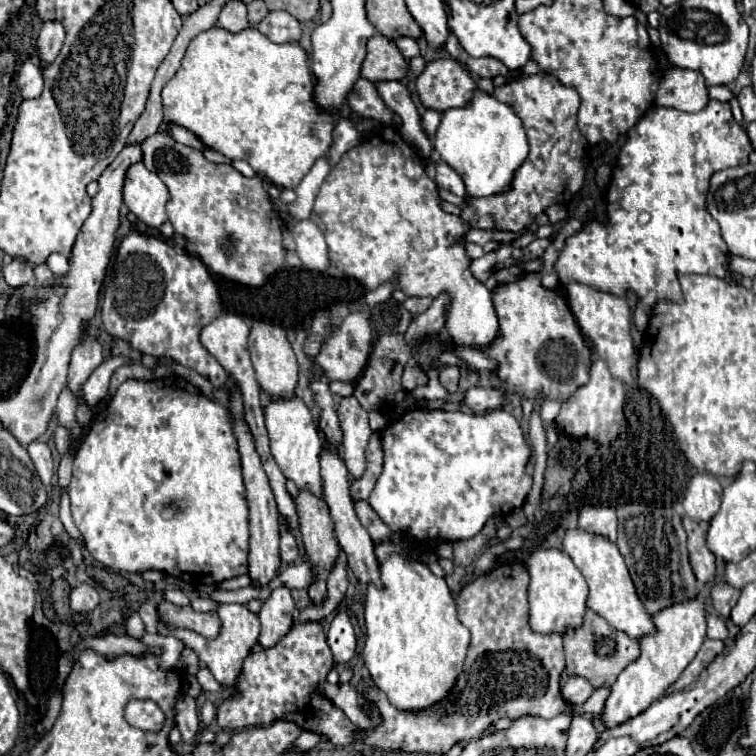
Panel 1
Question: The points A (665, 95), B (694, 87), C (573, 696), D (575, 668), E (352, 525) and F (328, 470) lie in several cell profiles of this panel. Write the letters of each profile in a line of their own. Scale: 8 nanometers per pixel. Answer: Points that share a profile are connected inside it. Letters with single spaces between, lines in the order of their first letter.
A B
C
D
E F

